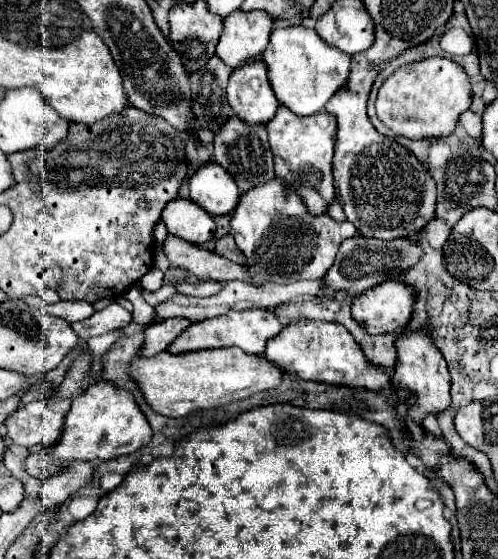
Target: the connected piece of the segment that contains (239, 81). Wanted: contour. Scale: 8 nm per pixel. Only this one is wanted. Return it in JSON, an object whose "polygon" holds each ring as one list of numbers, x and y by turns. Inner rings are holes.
{"polygon":[[264,62,236,68,230,76,226,96,234,114,246,124,266,124,280,106,268,84]]}

